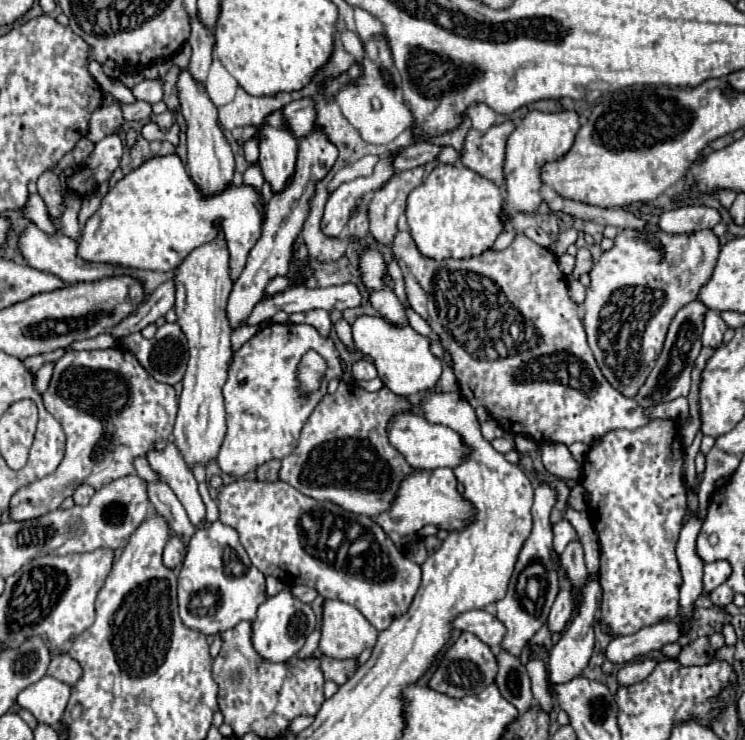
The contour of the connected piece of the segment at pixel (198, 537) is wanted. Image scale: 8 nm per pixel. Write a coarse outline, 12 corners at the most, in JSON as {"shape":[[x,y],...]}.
{"shape":[[198,528],[178,576],[180,618],[218,634],[254,620],[264,574],[238,532]]}

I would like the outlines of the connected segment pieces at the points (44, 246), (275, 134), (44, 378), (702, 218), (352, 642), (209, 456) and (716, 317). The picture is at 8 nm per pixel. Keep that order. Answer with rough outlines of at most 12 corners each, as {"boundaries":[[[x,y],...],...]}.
{"boundaries":[[[28,224],[18,236],[28,266],[66,284],[94,282],[116,266],[82,262],[76,242]],[[282,112],[244,128],[238,144],[260,134],[260,170],[280,194],[296,170],[298,140]],[[44,364],[34,374],[34,386],[42,394],[48,386],[52,368]],[[692,204],[664,212],[658,228],[666,234],[714,228],[720,214]],[[324,600],[318,650],[354,658],[378,630],[350,604]],[[222,230],[176,268],[190,360],[174,424],[188,466],[226,434],[232,292]],[[714,310],[704,314],[702,346],[716,348],[726,324]]]}

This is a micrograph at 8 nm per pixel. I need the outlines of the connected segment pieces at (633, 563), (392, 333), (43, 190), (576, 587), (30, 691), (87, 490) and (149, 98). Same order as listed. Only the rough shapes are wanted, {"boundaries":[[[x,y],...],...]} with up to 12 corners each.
{"boundaries":[[[674,420],[610,430],[582,464],[602,620],[678,616],[686,514]],[[380,316],[352,324],[372,358],[398,396],[432,390],[442,364],[426,336]],[[52,172],[38,178],[38,194],[50,216],[60,216],[62,190]],[[574,540],[560,556],[572,608],[578,612],[588,582],[582,544]],[[52,676],[18,696],[40,724],[62,718],[70,686]],[[80,484],[74,490],[74,502],[84,506],[92,496],[94,488]],[[142,80],[131,91],[136,100],[162,100],[160,80]]]}

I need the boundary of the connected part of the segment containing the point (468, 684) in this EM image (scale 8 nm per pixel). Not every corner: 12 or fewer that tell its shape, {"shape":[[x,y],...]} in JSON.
{"shape":[[462,632],[428,686],[452,698],[478,694],[498,664],[474,634]]}

